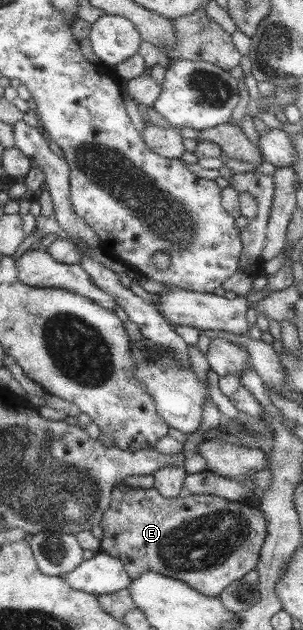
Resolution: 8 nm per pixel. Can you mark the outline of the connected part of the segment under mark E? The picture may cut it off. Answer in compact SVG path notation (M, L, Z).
M120 483L113 487L111 505L99 522L103 530L99 551L120 559L132 579L144 571L157 572L191 585L204 596L217 597L228 583L253 570L259 562L259 548L267 535L263 515L260 510L248 507L244 502L232 502L219 496L183 493L176 498L164 497L154 487L144 490Z

